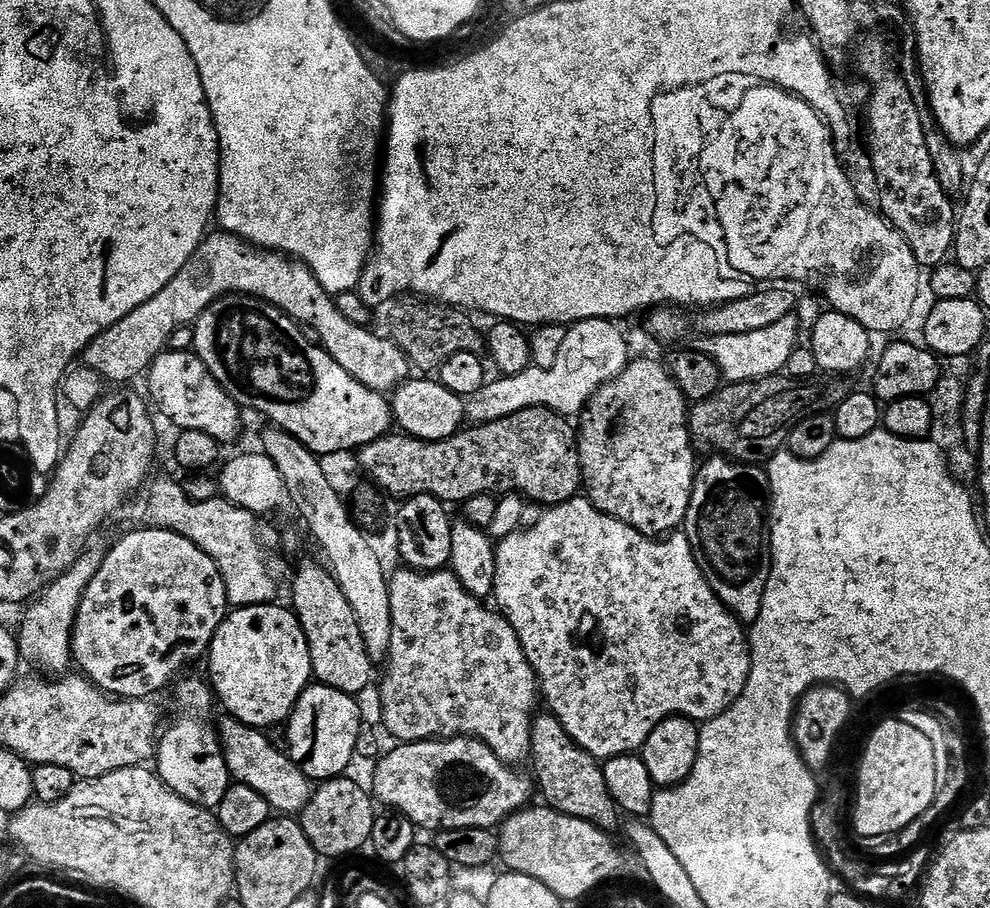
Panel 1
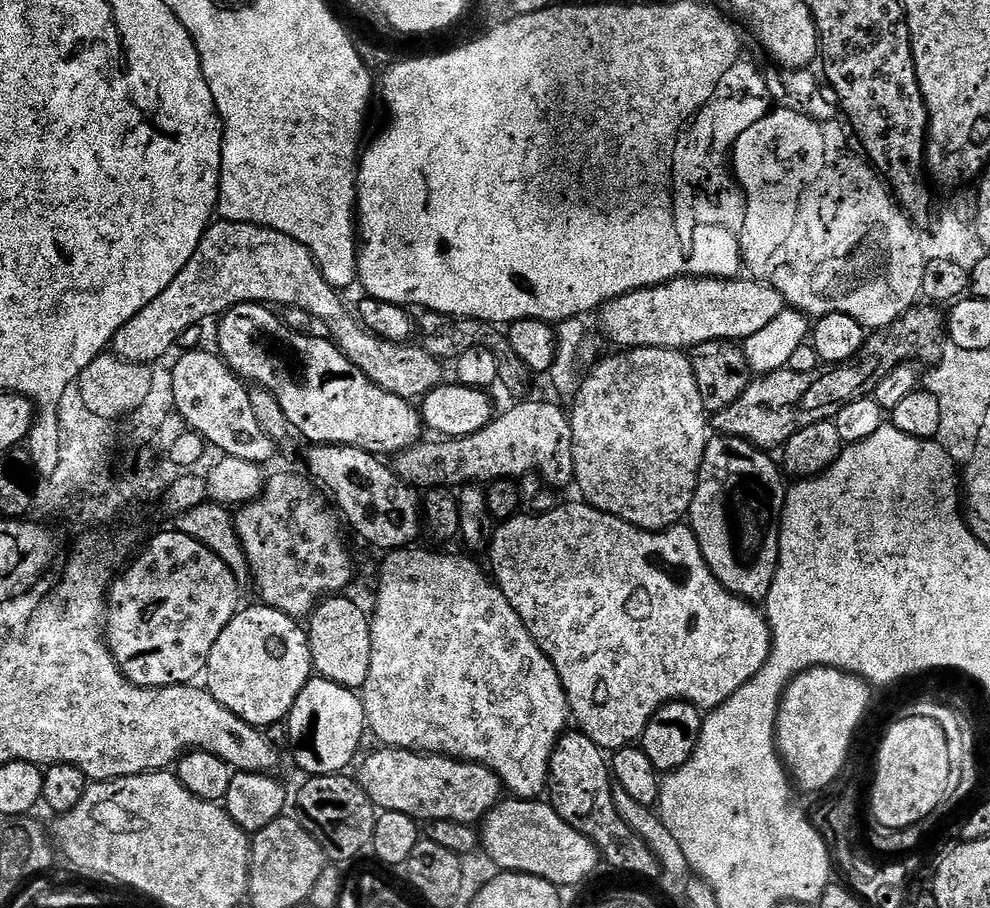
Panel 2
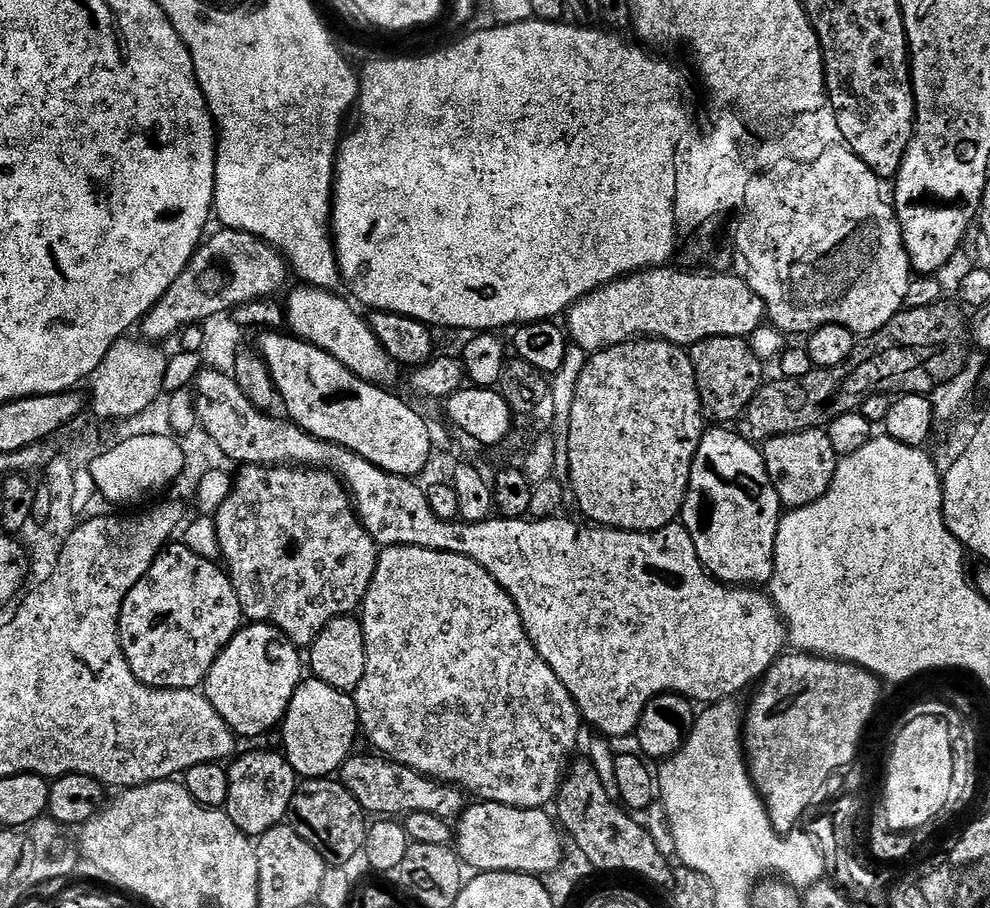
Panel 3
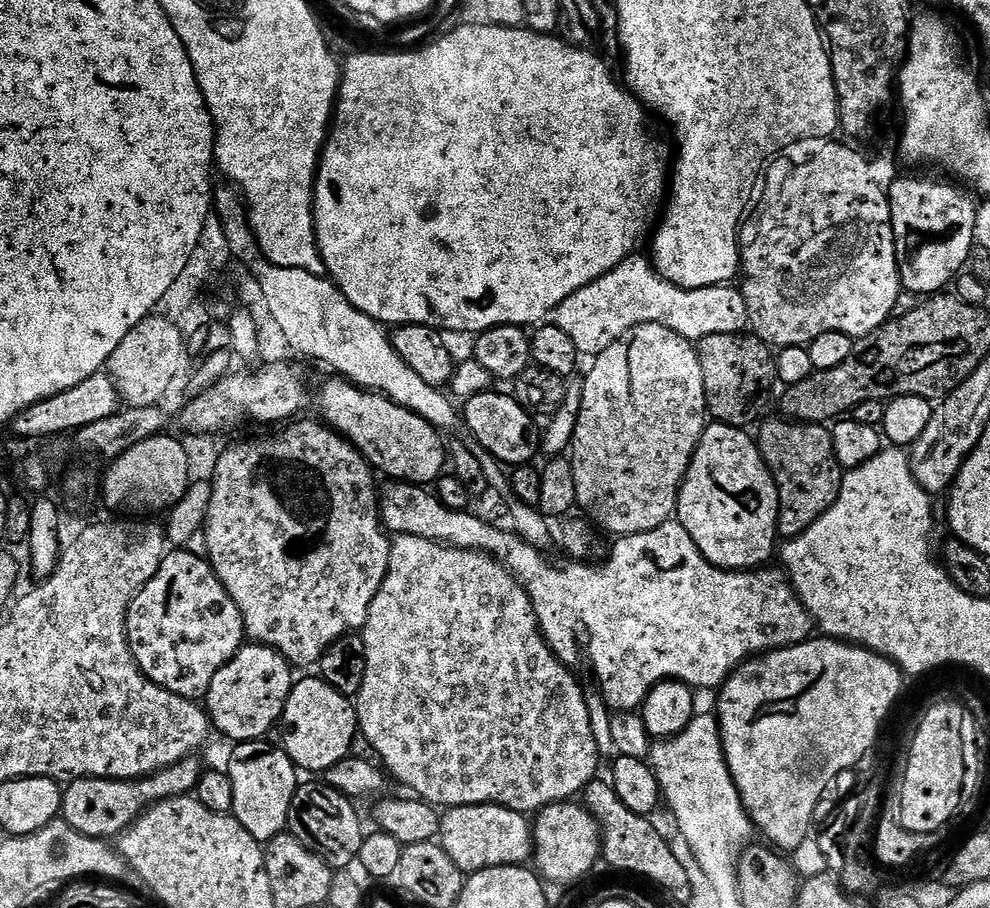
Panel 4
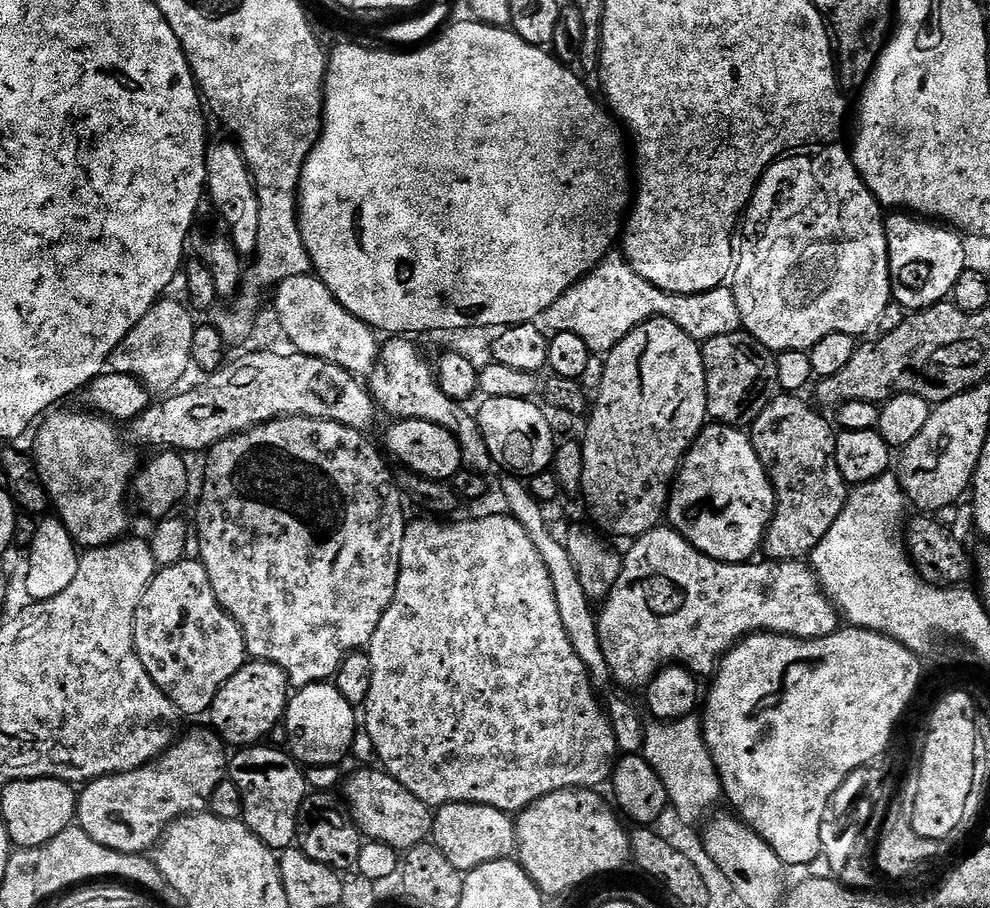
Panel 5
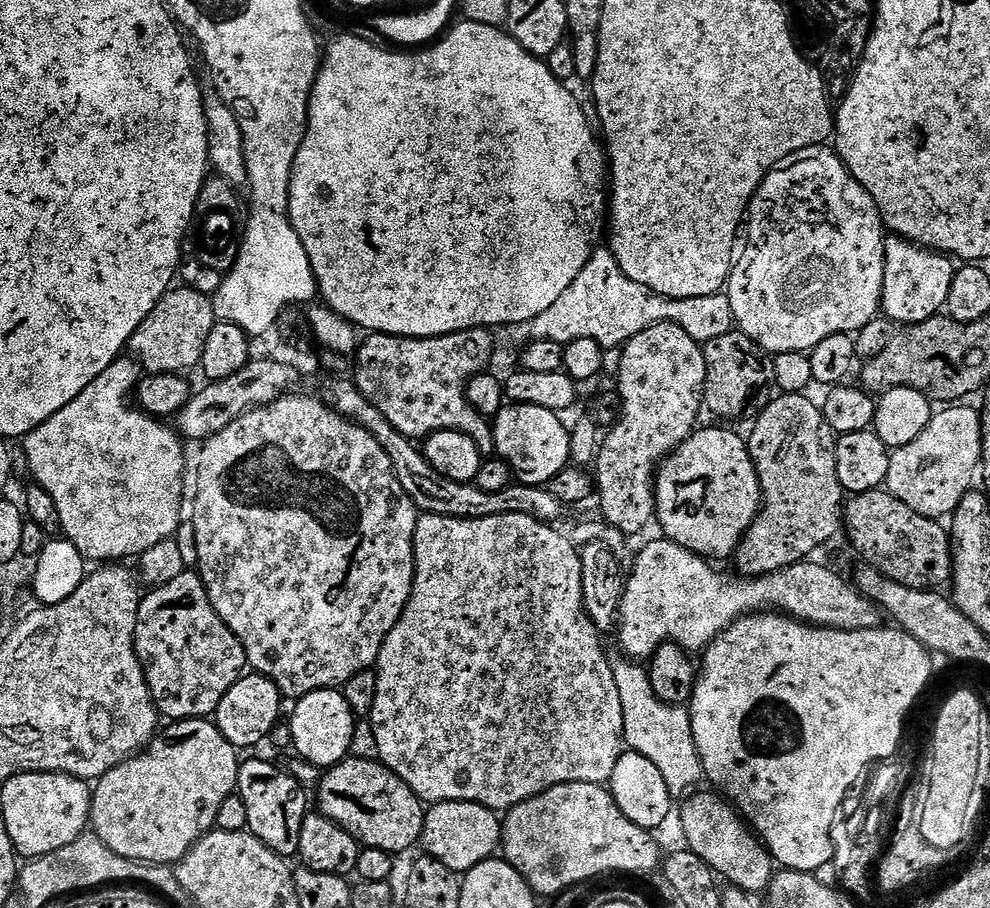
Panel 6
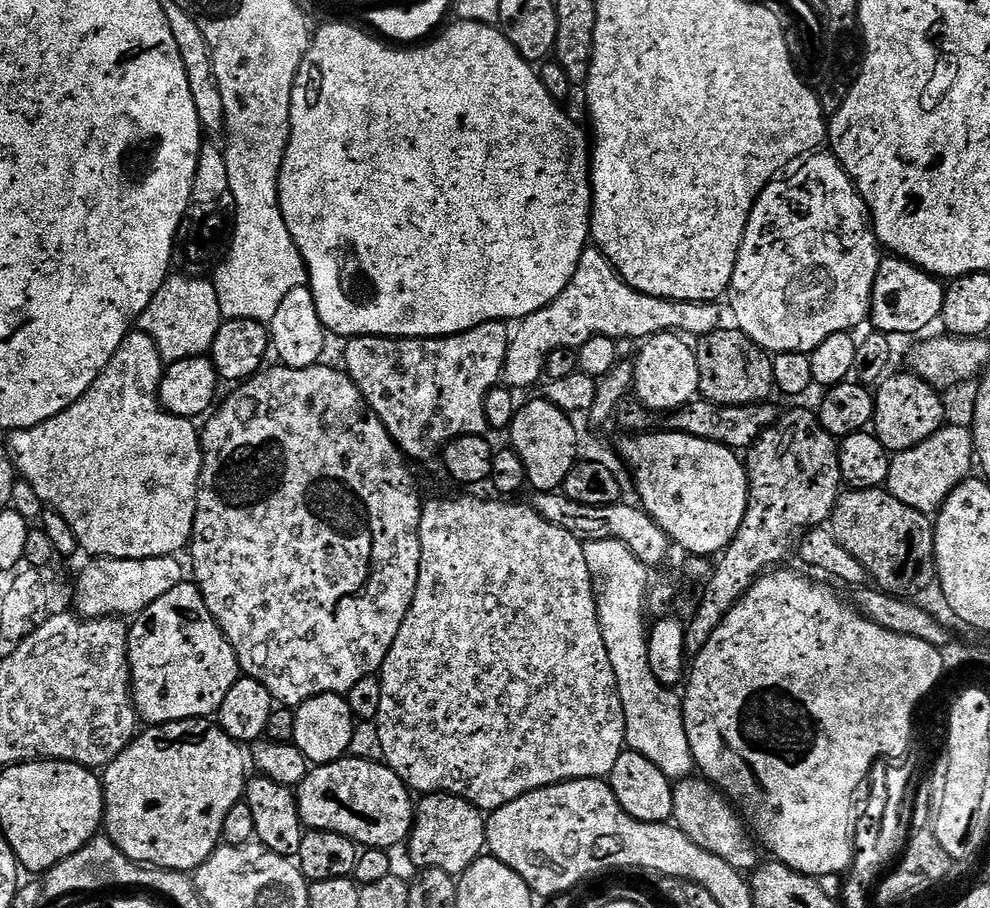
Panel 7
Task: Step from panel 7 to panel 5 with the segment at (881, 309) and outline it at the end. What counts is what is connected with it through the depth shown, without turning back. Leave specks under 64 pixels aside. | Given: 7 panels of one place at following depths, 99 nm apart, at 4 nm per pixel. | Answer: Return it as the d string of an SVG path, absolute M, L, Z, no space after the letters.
M903 210L893 211L885 219L884 229L893 301L905 310L923 310L945 303L951 297L958 278L966 271L965 237L955 228Z

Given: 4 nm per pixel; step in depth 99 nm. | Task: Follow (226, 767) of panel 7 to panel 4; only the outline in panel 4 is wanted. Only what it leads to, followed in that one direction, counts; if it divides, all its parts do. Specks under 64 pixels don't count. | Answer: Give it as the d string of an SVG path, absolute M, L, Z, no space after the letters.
M189 758L169 768L163 768L152 776L142 776L138 780L76 778L63 789L62 819L74 826L74 830L95 840L108 842L119 837L121 832L158 801L189 795L199 784L201 775L202 767L200 768L199 762L196 758Z

